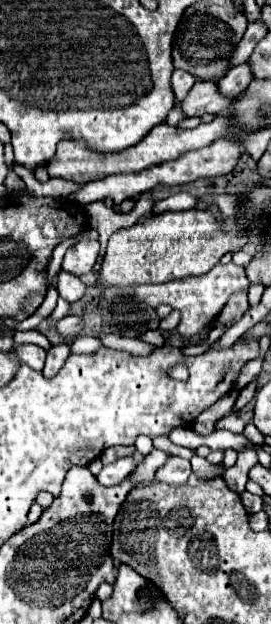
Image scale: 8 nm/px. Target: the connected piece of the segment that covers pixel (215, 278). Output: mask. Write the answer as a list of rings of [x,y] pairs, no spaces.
[[[217,263],[209,273],[199,276],[187,277],[187,279],[175,279],[163,285],[139,285],[135,287],[135,301],[145,303],[149,307],[157,307],[161,303],[171,305],[175,311],[181,313],[181,321],[177,325],[177,333],[183,339],[189,339],[191,335],[199,333],[203,327],[207,327],[225,307],[227,299],[237,293],[237,291],[247,291],[249,289],[249,281],[245,275],[243,267],[237,267],[235,263],[227,263],[221,265]]]

